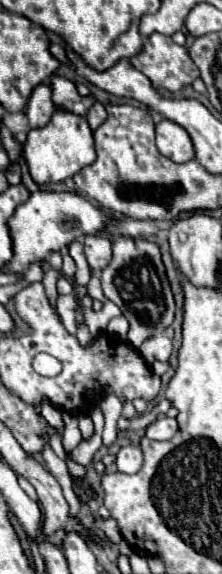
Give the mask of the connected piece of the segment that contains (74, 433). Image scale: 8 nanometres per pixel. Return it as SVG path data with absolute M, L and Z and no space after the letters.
M64 411L62 417L64 417L64 423L66 423L64 433L62 433L64 435L62 443L64 443L64 449L70 451L72 447L76 447L82 441L82 435L80 435L80 429L78 429L78 413Z

